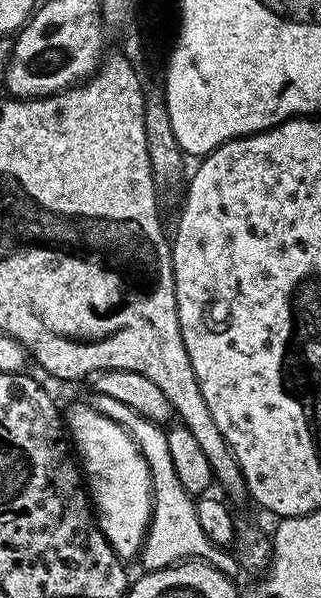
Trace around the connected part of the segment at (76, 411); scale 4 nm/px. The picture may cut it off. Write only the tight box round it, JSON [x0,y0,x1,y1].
[66,402,152,560]

